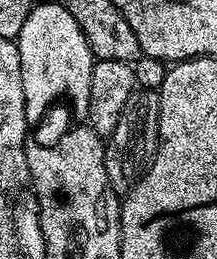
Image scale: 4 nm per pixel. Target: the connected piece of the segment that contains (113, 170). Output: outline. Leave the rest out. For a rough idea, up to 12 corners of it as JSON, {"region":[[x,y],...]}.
{"region":[[133,90],[107,137],[106,178],[128,193],[160,137],[159,91]]}

